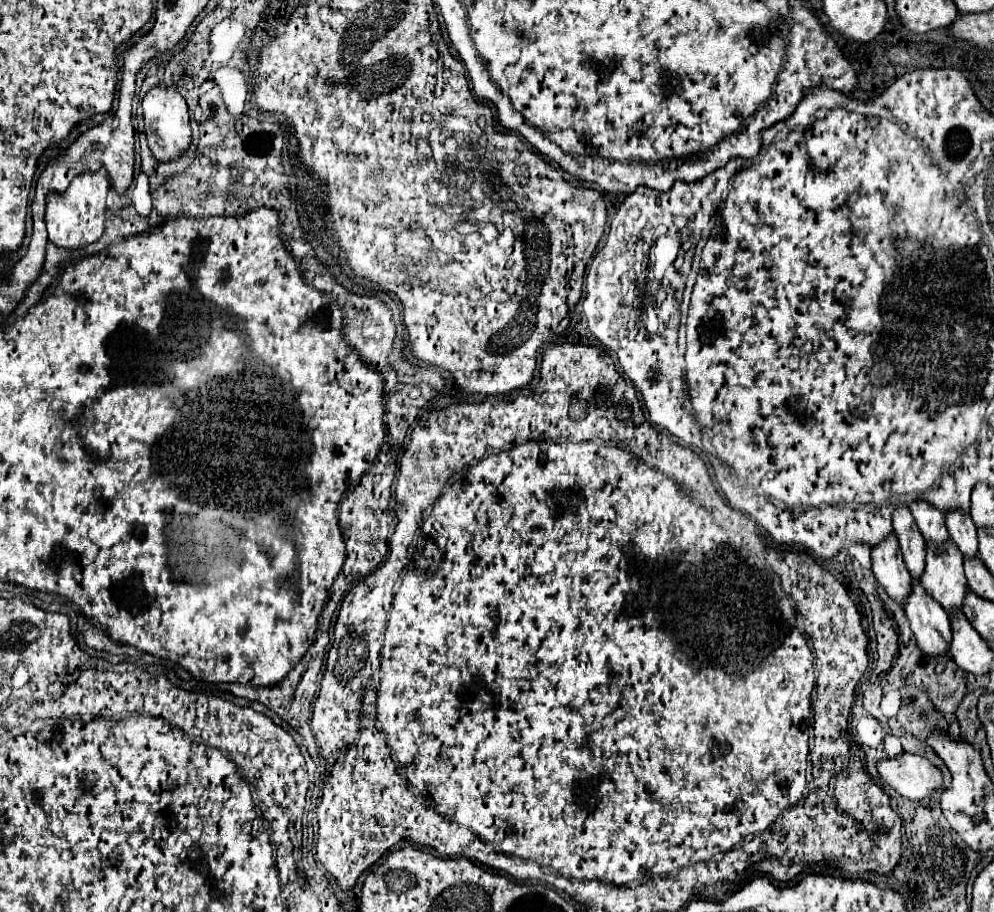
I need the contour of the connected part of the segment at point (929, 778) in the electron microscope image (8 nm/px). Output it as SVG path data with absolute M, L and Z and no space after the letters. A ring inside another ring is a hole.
M911 753L877 761L877 771L885 783L911 801L925 799L943 785L941 771L925 757Z

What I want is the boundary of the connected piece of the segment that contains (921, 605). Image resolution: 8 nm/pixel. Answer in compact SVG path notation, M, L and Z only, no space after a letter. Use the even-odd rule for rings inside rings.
M913 581L903 607L921 651L929 657L947 653L947 645L951 641L949 615L939 603L935 603L919 581Z

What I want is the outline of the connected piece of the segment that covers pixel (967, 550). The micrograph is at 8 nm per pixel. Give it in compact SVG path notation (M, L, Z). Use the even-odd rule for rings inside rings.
M959 509L945 513L945 525L949 531L949 537L957 543L961 553L965 557L977 555L977 527L971 521L969 513L963 513Z

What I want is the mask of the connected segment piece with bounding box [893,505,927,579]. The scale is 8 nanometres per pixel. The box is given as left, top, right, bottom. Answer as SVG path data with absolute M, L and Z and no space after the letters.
M899 505L893 511L893 531L899 539L899 545L903 551L903 561L907 565L911 577L919 579L923 575L923 569L925 569L927 543L925 543L923 535L919 533L909 507Z

